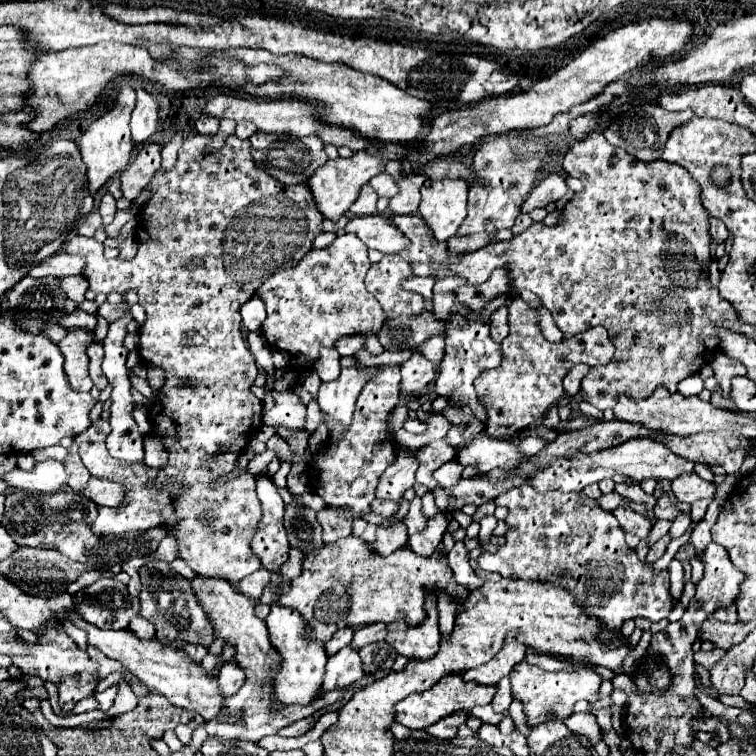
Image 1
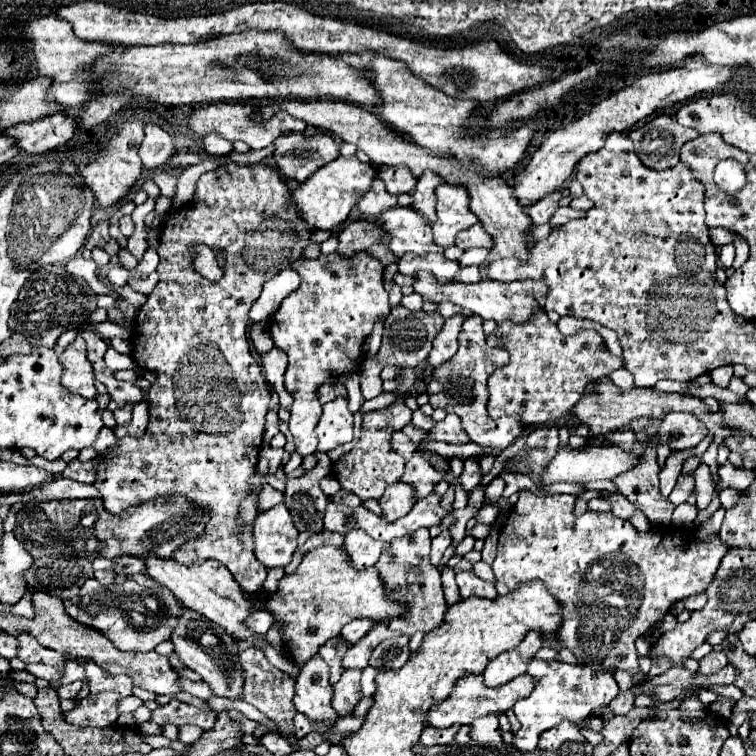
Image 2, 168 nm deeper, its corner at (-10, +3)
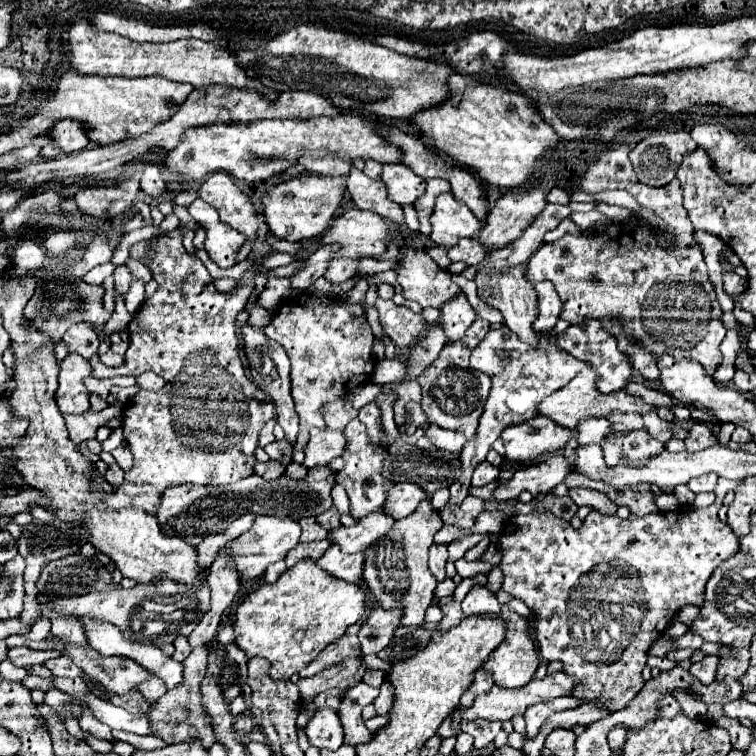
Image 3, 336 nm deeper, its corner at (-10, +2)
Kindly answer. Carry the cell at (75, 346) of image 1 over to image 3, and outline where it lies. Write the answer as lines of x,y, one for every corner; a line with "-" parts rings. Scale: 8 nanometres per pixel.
70,353
60,363
60,375
58,375
58,391
56,391
56,403
60,411
66,413
84,413
90,409
90,393
84,385
84,379
92,375
92,367
82,355

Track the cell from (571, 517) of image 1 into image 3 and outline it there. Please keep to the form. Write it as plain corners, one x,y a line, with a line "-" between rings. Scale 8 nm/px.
718,479
718,485
714,489
716,493
716,501
706,507
706,509
676,509
670,513
662,513
662,515
646,515
646,517
636,517
630,515
630,519
620,519
618,515
600,515
598,511
592,511
580,529
574,529
566,519
556,517
552,511
548,509
534,509
528,515
514,515
514,519
510,521
506,535
510,537
510,543
504,545
502,549
502,561
500,561
500,569
504,573
504,583
502,589
506,593
510,593
512,597
522,599
530,609
532,609
532,621
534,621
534,631
536,631
536,643
540,647
542,659
544,661
562,661
562,671
568,673
570,677
578,679
578,685
574,687
572,695
578,699
586,699
586,701
602,701
604,705
608,705
608,709
618,711
624,709
644,687
644,679
642,679
642,669
646,665
646,653
650,649
650,645
662,635
662,629
668,627
668,623
676,617
678,609
682,605
698,605
702,607
704,603
704,587
706,581
710,579
710,575
714,573
714,569
728,559
730,555
734,555
738,551
738,539
734,539
734,533
730,533
730,527
726,523
722,523
718,519
718,509
722,507
722,499
728,491
736,491
742,485
742,481
738,479

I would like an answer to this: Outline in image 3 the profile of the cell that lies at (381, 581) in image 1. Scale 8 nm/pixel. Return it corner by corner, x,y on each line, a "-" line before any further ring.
300,559
292,569
288,569
274,585
262,585
254,589
236,609
236,645
246,651
248,657
264,657
270,661
272,679
290,679
294,673
304,669
328,643
338,641
344,631
358,623
366,611
368,593
356,583
346,583
328,571
320,569
316,559

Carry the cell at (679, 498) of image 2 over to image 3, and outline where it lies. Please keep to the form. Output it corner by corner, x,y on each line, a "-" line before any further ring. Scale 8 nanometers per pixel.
672,493
658,495
658,505
662,507
662,513
670,513
670,511
676,511
680,507
678,501
676,501
676,497

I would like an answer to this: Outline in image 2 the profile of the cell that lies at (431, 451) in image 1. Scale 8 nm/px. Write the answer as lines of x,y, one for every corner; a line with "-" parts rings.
414,454
406,462
406,470
404,470
400,482
406,482
406,484
414,486
416,500
422,500
422,498
426,498
428,494
434,492
434,486
442,478
444,478
444,474
438,472
422,454

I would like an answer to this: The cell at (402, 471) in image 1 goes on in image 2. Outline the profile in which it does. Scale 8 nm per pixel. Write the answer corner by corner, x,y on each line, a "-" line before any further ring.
396,482
396,484
388,486
382,500
380,500
382,518
386,522
396,522
398,518
406,516
412,510
412,506
416,504
414,500
416,498
414,498
412,486
406,486
404,482

